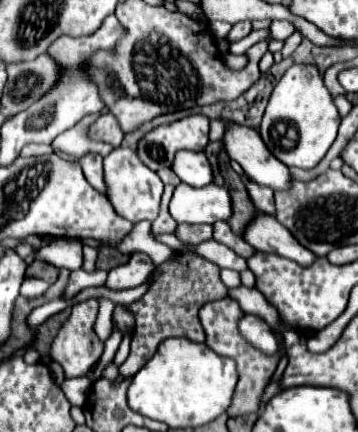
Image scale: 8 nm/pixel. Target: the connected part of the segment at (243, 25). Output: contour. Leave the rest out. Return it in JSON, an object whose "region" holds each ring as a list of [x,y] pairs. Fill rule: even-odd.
{"region":[[[241,21],[241,23],[233,25],[233,29],[229,31],[227,39],[229,39],[229,41],[239,41],[239,39],[243,39],[243,37],[249,35],[249,33],[251,33],[251,23],[249,23],[249,21]]]}

